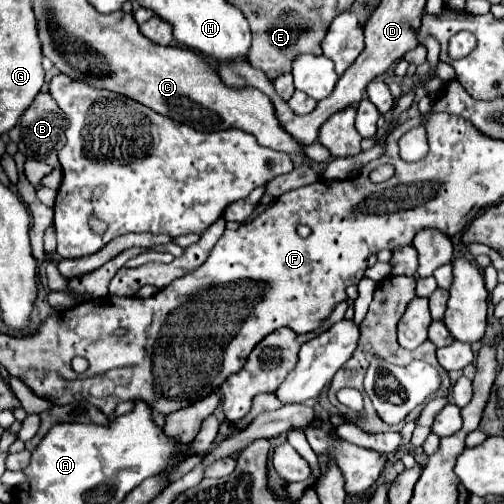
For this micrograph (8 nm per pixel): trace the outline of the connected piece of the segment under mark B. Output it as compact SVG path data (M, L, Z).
M42 91L36 95L36 101L24 111L22 123L22 137L18 143L18 151L24 153L28 159L36 157L36 161L44 161L58 167L58 145L64 145L64 131L66 119L52 97Z

